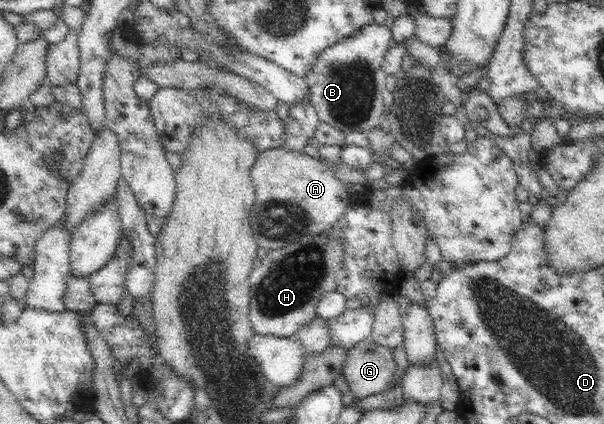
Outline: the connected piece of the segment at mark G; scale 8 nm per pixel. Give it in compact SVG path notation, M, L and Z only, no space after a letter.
M366 339L348 350L342 373L357 399L380 393L396 375L394 350Z

